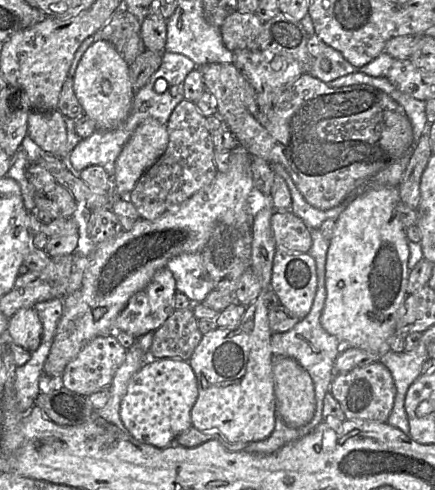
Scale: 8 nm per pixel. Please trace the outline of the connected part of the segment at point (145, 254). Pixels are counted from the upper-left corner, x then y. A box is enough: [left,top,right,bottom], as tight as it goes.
[43,145,254,381]

